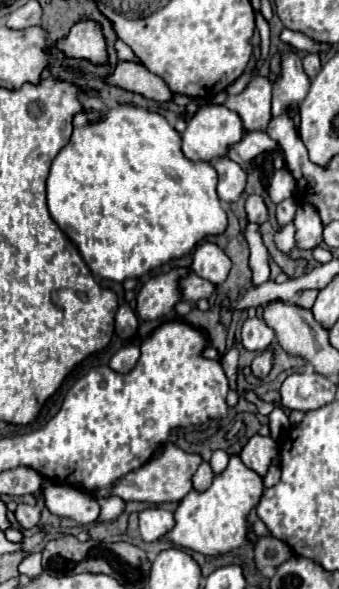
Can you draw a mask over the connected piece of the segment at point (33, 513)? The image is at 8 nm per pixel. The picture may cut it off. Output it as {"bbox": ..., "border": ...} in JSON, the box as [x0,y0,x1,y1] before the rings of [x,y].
{"bbox":[16,504,40,530],"border":[[[18,504],[16,520],[24,530],[30,530],[40,522],[40,510],[34,506],[28,506],[28,504]]]}

